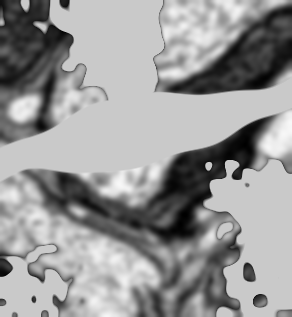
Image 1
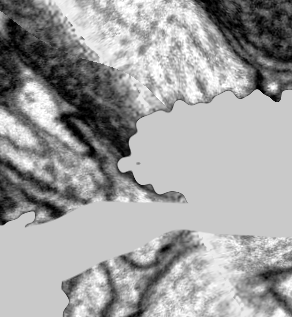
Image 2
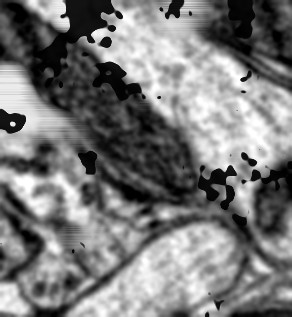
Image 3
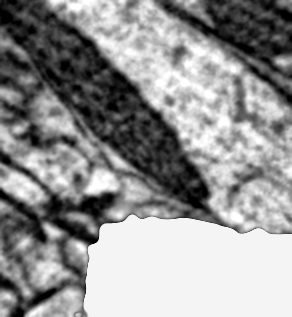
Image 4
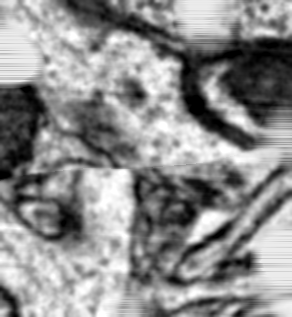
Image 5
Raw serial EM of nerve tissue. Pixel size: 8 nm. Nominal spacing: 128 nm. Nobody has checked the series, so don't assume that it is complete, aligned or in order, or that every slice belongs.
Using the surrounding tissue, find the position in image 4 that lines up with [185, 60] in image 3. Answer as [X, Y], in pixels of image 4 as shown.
[189, 54]

